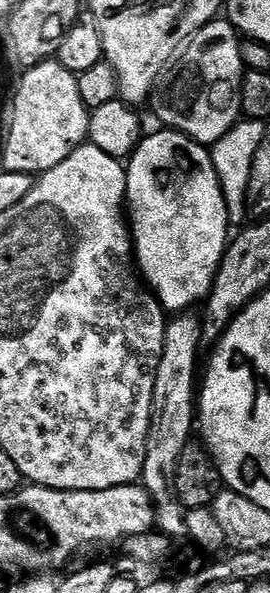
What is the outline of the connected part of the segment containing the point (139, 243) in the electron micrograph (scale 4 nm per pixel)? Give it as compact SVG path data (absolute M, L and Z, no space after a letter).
M159 129L153 135L145 134L140 140L140 144L136 146L130 158L126 163L128 172L128 193L126 196L126 207L130 212L130 234L134 244L134 263L138 268L139 274L142 276L143 282L147 284L153 295L155 295L160 306L168 313L184 313L192 309L196 303L203 304L208 294L212 291L212 282L216 276L216 270L220 267L220 262L224 256L224 251L228 248L230 242L230 234L228 235L228 223L230 224L230 216L228 214L228 206L224 201L220 182L218 181L218 173L212 164L212 157L209 148L203 143L196 143L188 135L184 135L181 131L173 131L171 129Z

